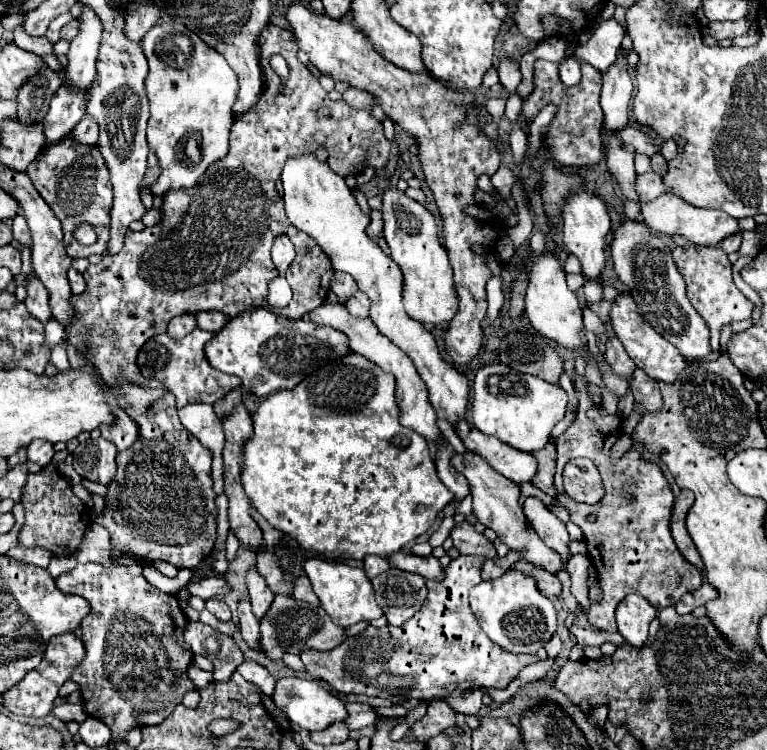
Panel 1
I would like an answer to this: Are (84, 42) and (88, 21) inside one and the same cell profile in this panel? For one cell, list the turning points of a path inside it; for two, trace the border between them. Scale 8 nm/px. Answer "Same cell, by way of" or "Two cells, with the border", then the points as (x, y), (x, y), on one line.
Same cell, by way of (89, 32)

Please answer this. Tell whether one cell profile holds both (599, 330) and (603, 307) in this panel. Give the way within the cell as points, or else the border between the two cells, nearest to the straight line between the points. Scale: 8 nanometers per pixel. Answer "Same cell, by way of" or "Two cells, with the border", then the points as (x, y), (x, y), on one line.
Two cells, with the border (583, 307), (590, 309), (591, 311), (593, 311), (593, 313), (596, 313), (597, 317), (600, 318), (600, 320), (606, 325), (610, 332)

